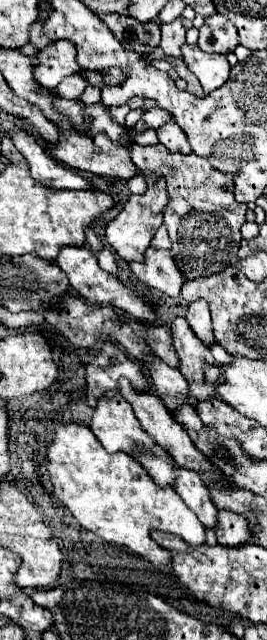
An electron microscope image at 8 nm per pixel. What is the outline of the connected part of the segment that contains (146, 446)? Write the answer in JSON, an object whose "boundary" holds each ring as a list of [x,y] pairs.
{"boundary":[[[115,393],[113,397],[111,397],[111,395],[105,395],[105,397],[97,399],[97,405],[95,405],[95,409],[93,409],[93,419],[91,419],[91,425],[89,425],[89,427],[91,427],[91,431],[95,433],[95,437],[99,439],[99,443],[105,447],[105,451],[109,451],[109,453],[125,451],[125,453],[133,455],[133,457],[147,469],[147,473],[153,477],[153,481],[157,481],[157,485],[161,485],[161,487],[163,487],[163,485],[173,485],[173,481],[175,481],[175,469],[173,469],[173,461],[171,461],[169,453],[167,453],[165,449],[161,449],[161,447],[141,429],[137,417],[133,415],[131,405],[129,405],[119,393]]]}

